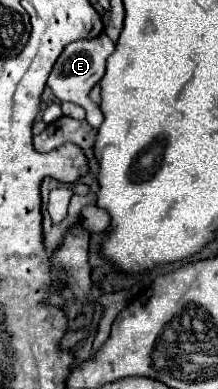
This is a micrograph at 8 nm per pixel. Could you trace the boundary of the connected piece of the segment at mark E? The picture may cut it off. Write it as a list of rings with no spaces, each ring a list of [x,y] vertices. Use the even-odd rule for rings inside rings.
[[[101,34],[99,38],[93,38],[93,40],[71,42],[61,52],[61,56],[55,62],[55,66],[53,66],[51,74],[49,74],[49,80],[47,80],[47,86],[51,88],[51,92],[61,102],[73,102],[73,104],[77,104],[77,106],[81,106],[85,110],[85,114],[87,114],[85,120],[91,126],[99,126],[103,122],[103,114],[101,114],[99,106],[89,98],[89,92],[101,80],[101,76],[105,74],[105,62],[107,62],[107,58],[109,58],[109,54],[113,50],[115,50],[115,44],[105,34]]]

